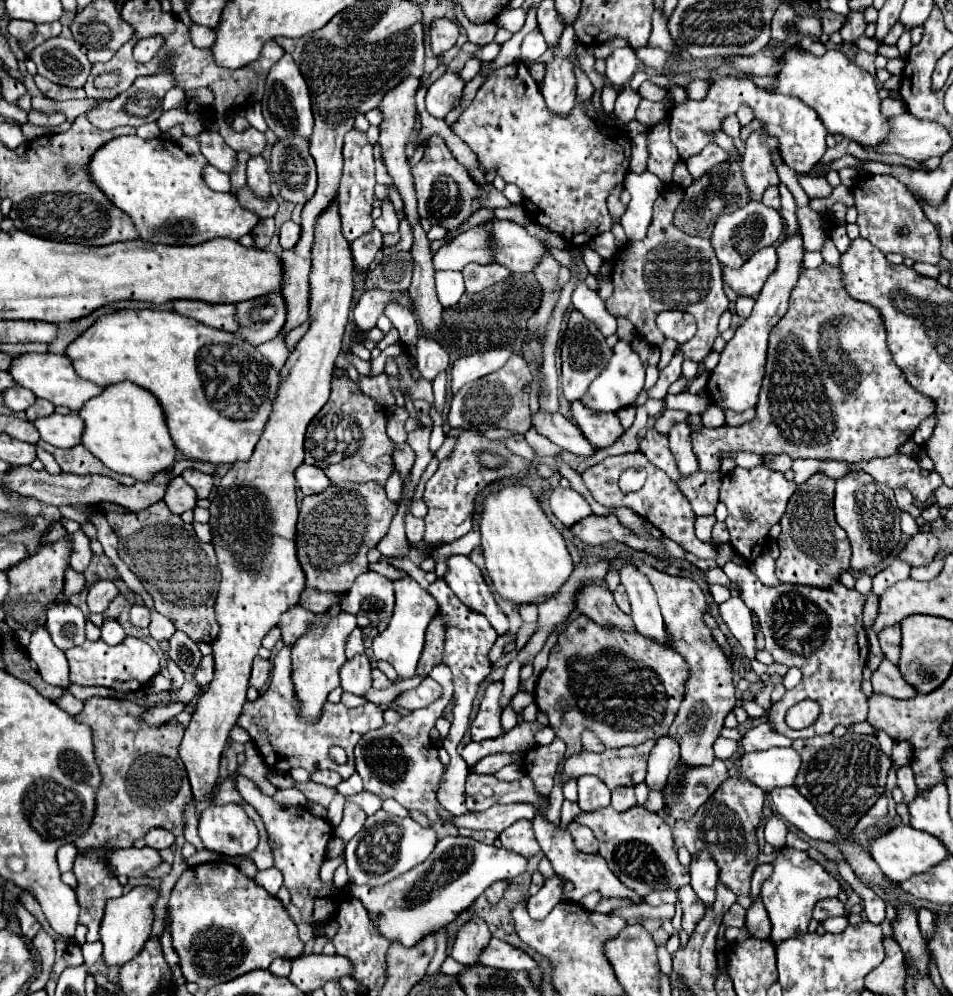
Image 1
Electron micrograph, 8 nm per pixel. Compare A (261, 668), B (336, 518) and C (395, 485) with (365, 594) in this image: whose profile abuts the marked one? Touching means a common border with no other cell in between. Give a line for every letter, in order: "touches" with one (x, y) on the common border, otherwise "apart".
A: apart
B: touches (355, 580)
C: apart

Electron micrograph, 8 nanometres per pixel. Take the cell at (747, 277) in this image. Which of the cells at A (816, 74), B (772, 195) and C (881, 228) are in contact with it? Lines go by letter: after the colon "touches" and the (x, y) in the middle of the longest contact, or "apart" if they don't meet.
A: apart
B: apart
C: apart

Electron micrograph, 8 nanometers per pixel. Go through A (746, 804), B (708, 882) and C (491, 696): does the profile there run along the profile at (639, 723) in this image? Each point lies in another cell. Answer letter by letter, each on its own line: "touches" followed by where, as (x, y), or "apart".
A: apart
B: apart
C: apart

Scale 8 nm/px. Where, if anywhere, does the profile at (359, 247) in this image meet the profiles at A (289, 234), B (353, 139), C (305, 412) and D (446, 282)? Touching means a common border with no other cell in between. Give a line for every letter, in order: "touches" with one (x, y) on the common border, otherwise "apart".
A: apart
B: touches (363, 234)
C: touches (351, 255)
D: apart

